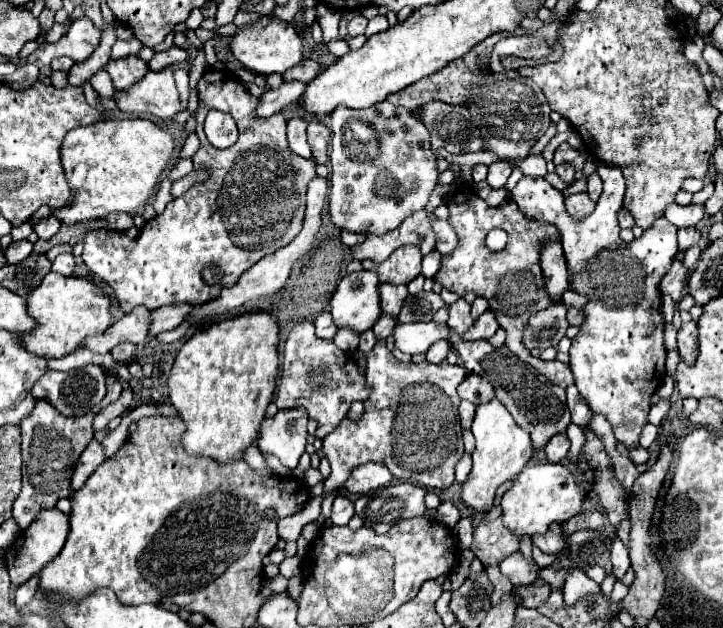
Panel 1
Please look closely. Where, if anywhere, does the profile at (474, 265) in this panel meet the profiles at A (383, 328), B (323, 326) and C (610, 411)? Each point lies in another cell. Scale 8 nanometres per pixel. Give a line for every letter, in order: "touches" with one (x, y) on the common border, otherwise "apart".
A: apart
B: apart
C: touches (528, 217)

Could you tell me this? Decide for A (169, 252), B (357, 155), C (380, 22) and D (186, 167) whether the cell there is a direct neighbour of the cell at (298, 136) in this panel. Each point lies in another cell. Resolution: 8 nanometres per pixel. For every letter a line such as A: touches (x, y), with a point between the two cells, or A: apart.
A: touches (289, 145)
B: apart
C: apart
D: apart

